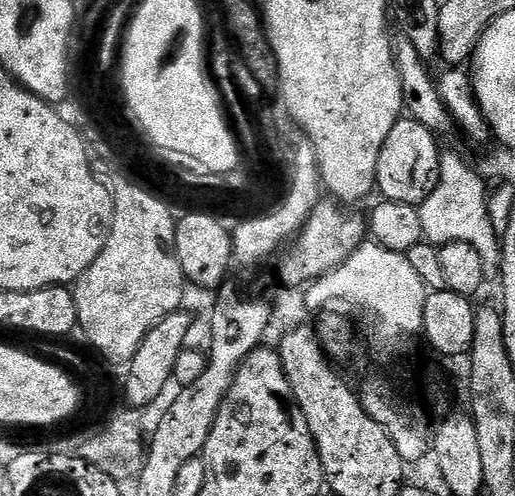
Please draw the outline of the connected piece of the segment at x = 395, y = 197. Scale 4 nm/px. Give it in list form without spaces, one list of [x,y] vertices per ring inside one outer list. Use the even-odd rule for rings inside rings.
[[[402,116],[391,128],[391,136],[383,144],[383,152],[379,152],[377,165],[376,189],[381,190],[380,197],[387,201],[397,201],[399,204],[420,207],[435,192],[439,184],[441,171],[442,147],[437,147],[438,135],[413,117]]]

